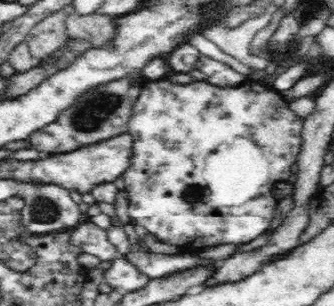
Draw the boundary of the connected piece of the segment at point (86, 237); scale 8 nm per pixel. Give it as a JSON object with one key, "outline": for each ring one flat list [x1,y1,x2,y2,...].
{"outline":[[84,217,76,227,73,234,73,243,80,244,85,248,85,252,96,255,101,260,117,259,119,257,115,245,109,241,108,229,99,227,97,223,91,221,91,217]]}

